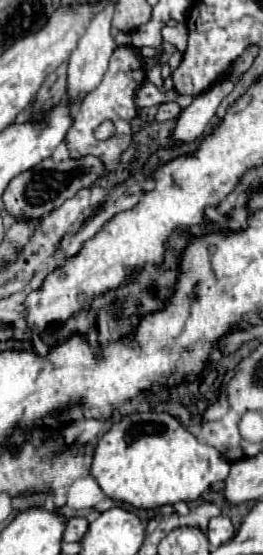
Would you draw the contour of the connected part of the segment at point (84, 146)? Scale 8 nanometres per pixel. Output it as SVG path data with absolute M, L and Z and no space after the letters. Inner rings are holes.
M117 46L111 62L109 62L109 70L105 72L101 84L83 98L83 102L73 110L73 124L67 132L67 150L71 158L83 158L83 156L97 156L103 160L103 164L107 168L111 168L111 172L115 172L115 168L119 166L121 154L129 148L131 138L133 138L133 128L131 128L131 120L135 116L141 114L141 110L135 106L135 92L137 88L145 82L147 74L145 74L145 64L141 64L141 56L137 54L137 50L133 46ZM103 120L113 120L117 134L109 140L95 140L93 130L103 122Z

